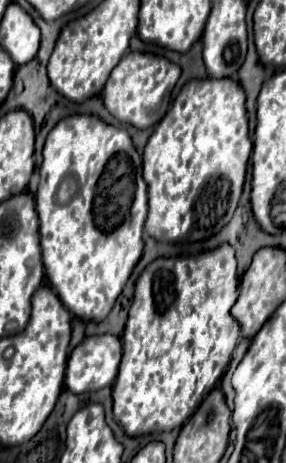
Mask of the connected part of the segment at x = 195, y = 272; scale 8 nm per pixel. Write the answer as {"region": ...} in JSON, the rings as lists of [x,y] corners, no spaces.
{"region":[[[222,244],[214,250],[202,252],[196,258],[192,256],[170,256],[170,258],[156,258],[152,260],[140,274],[140,278],[136,280],[136,288],[134,288],[134,300],[128,312],[128,322],[122,334],[122,362],[118,368],[118,376],[112,384],[112,398],[114,398],[114,418],[120,422],[120,426],[126,430],[128,436],[140,436],[140,434],[148,434],[148,432],[164,432],[164,430],[174,430],[178,426],[182,426],[198,408],[198,404],[202,402],[202,398],[216,386],[216,382],[222,378],[222,374],[228,368],[230,356],[236,348],[238,336],[240,336],[240,324],[236,322],[236,318],[232,318],[230,308],[234,306],[238,298],[238,272],[236,272],[236,258],[234,258],[234,248],[230,244]]]}

